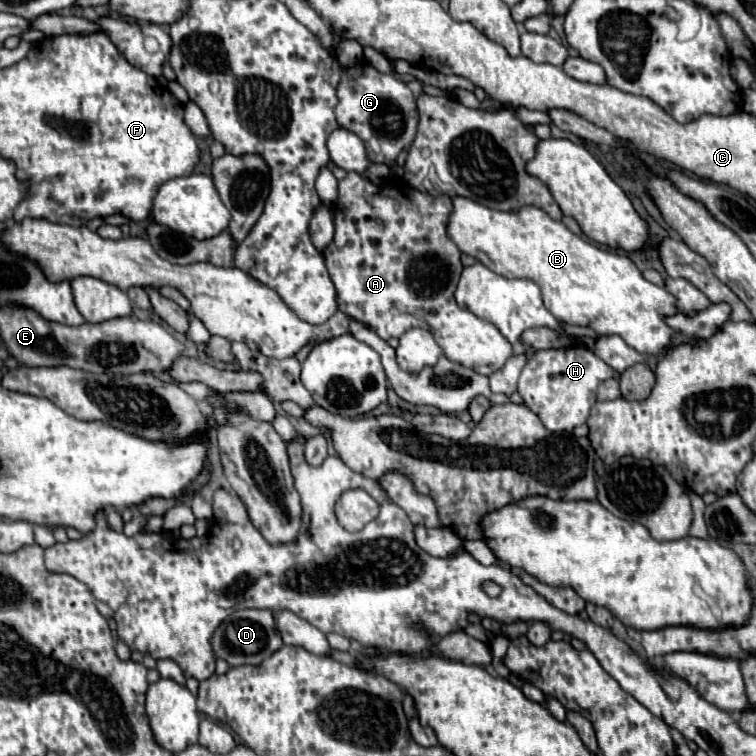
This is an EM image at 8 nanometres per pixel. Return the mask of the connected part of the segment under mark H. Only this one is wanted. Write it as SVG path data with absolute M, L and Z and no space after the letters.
M572 345L566 349L536 351L522 369L518 393L522 395L524 405L540 417L546 429L562 433L586 423L590 407L596 403L596 389L608 377L618 377L618 373L586 347Z

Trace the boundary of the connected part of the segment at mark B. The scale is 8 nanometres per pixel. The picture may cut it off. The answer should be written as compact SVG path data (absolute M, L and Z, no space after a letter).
M466 197L452 199L452 211L446 231L448 237L458 245L460 253L476 257L494 273L508 279L524 277L538 283L542 289L542 301L556 319L572 325L590 327L600 335L620 335L632 349L640 353L656 355L668 347L672 329L664 323L664 317L678 311L674 305L674 297L664 287L646 281L626 253L618 254L584 241L582 237L574 235L564 223L550 219L544 211L536 207L522 207L518 211L496 211Z

